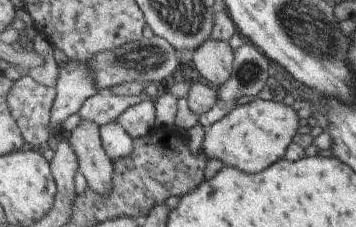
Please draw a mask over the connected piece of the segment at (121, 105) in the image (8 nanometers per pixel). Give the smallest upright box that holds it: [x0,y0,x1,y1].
[78,91,146,126]

